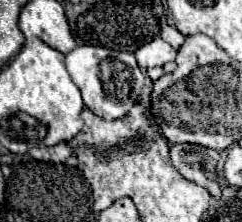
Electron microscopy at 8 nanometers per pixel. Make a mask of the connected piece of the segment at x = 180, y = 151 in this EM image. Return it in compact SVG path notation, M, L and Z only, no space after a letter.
M181 143L171 145L171 163L173 167L189 181L205 187L215 199L221 197L221 187L217 183L217 161L219 151L207 149L201 145Z

